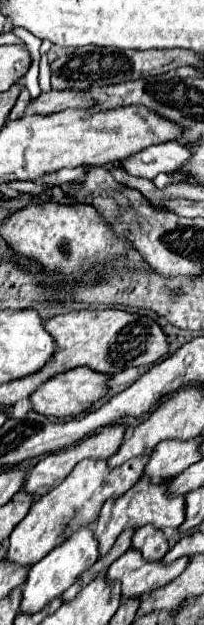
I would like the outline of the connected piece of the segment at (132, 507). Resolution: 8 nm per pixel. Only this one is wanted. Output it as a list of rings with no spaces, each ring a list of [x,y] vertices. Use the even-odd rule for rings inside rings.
[[[142,477],[132,489],[128,489],[118,499],[108,499],[100,511],[100,517],[94,527],[94,537],[100,543],[100,555],[106,555],[110,547],[114,545],[114,539],[126,529],[126,527],[142,527],[146,523],[152,523],[154,527],[166,531],[166,529],[178,529],[186,519],[186,503],[184,495],[170,497],[166,483],[150,483],[148,477]]]

